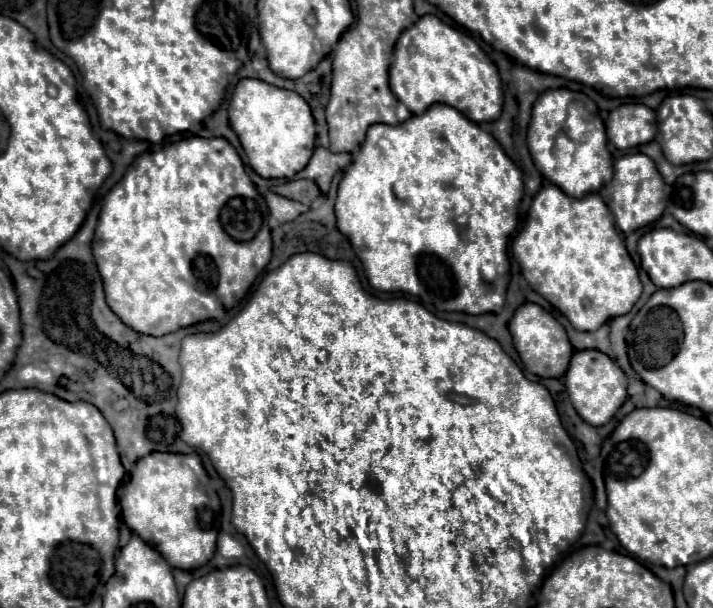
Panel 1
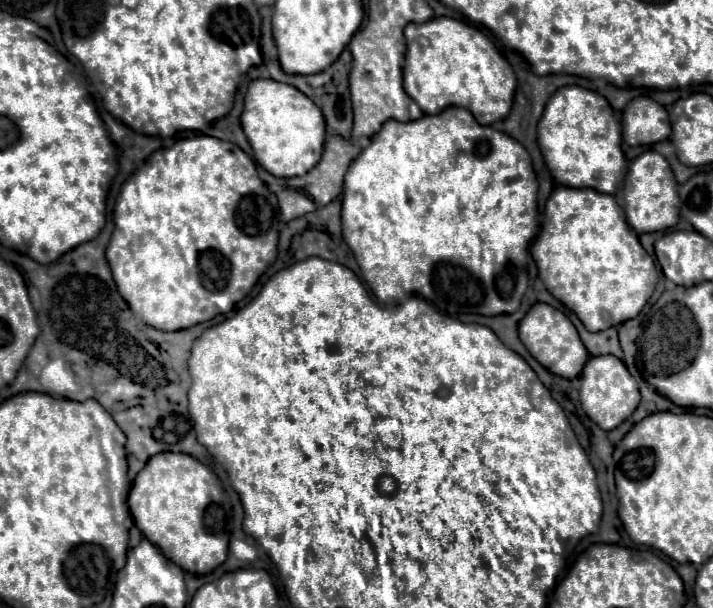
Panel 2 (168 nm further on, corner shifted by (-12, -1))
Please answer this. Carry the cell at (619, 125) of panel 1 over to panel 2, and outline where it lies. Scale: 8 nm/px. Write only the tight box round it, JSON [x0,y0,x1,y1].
[622,97,672,147]

